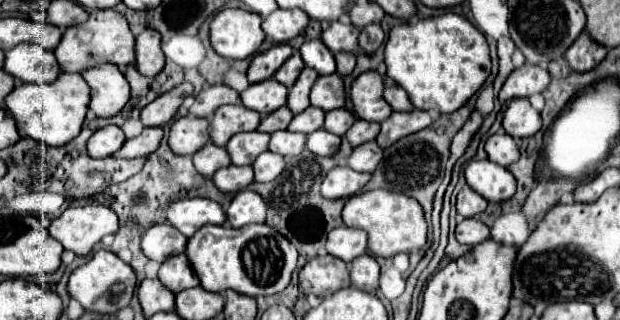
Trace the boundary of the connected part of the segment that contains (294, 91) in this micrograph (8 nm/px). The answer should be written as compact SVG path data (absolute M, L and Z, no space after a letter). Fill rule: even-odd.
M305 66L305 68L301 70L297 82L293 84L293 88L289 88L287 106L289 106L289 110L291 110L293 114L299 114L301 110L305 110L305 108L309 106L309 90L311 90L311 86L313 86L313 82L315 82L317 76L319 76L319 74L317 74L313 68Z

